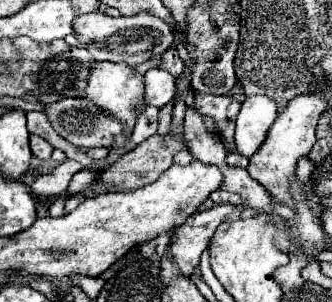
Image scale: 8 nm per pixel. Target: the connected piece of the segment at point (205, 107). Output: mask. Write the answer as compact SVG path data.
M195 91L195 107L199 109L199 113L203 113L215 121L221 139L229 145L227 153L231 153L235 149L233 131L235 131L237 109L241 107L241 103L227 95L207 95L201 91Z

